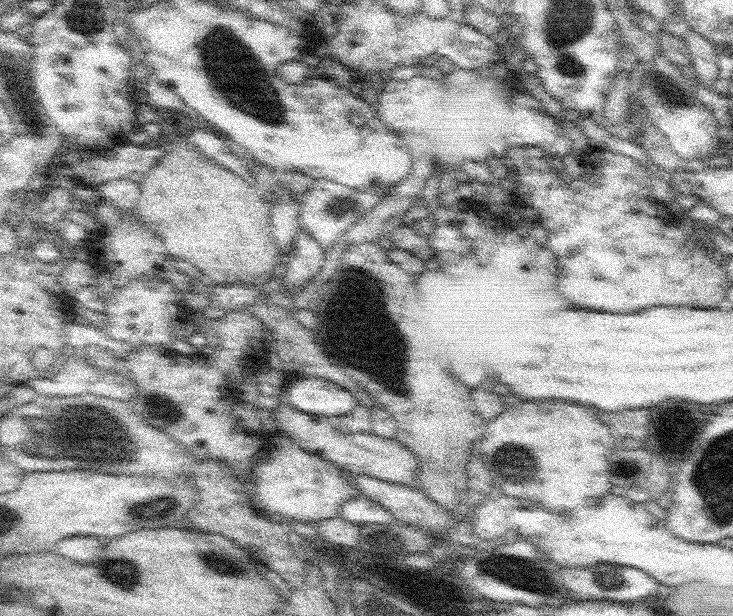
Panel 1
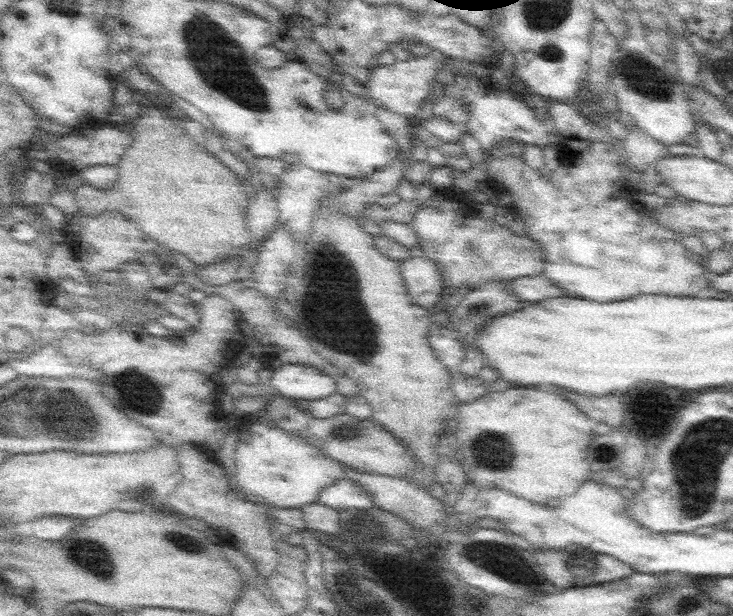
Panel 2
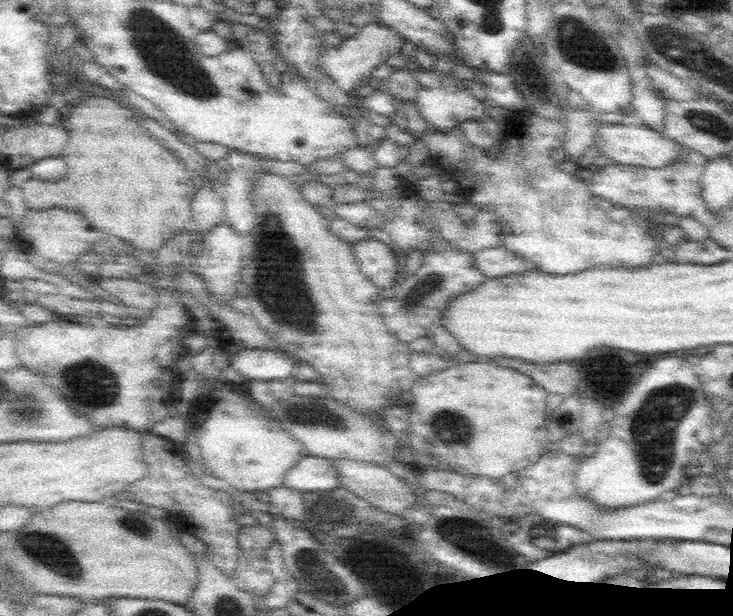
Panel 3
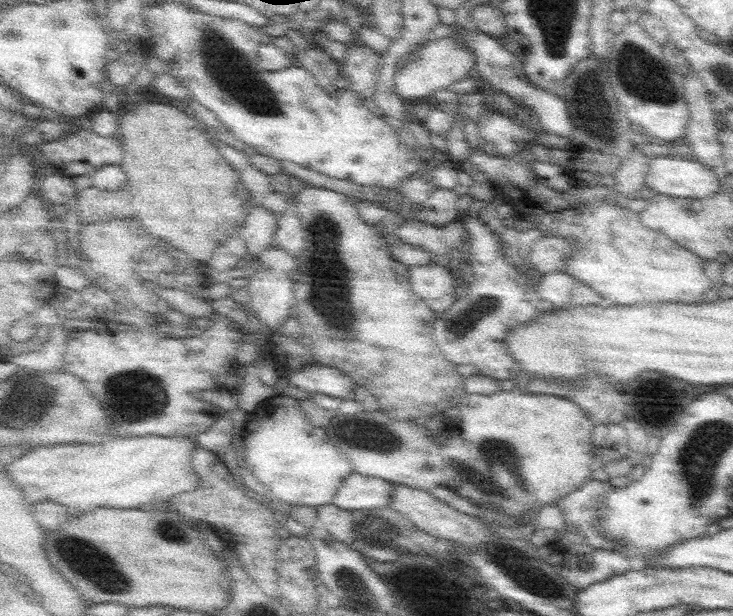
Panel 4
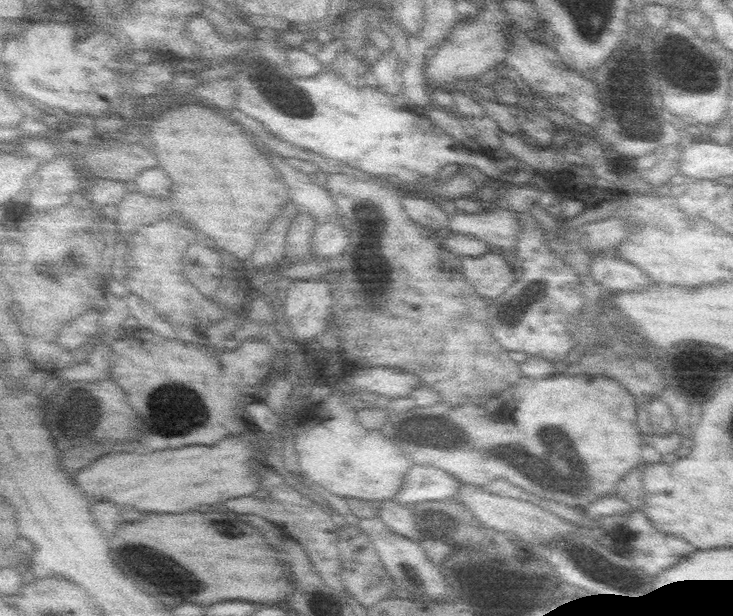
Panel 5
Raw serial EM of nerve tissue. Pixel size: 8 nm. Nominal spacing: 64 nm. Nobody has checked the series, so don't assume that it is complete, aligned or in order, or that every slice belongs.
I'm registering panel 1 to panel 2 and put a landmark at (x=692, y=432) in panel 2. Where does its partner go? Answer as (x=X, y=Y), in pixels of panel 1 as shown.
(x=717, y=445)

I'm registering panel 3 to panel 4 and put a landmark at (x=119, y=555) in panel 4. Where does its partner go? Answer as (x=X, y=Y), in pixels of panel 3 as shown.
(x=79, y=546)

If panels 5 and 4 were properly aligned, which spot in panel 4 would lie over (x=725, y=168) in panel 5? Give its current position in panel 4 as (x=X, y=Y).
(x=685, y=185)

